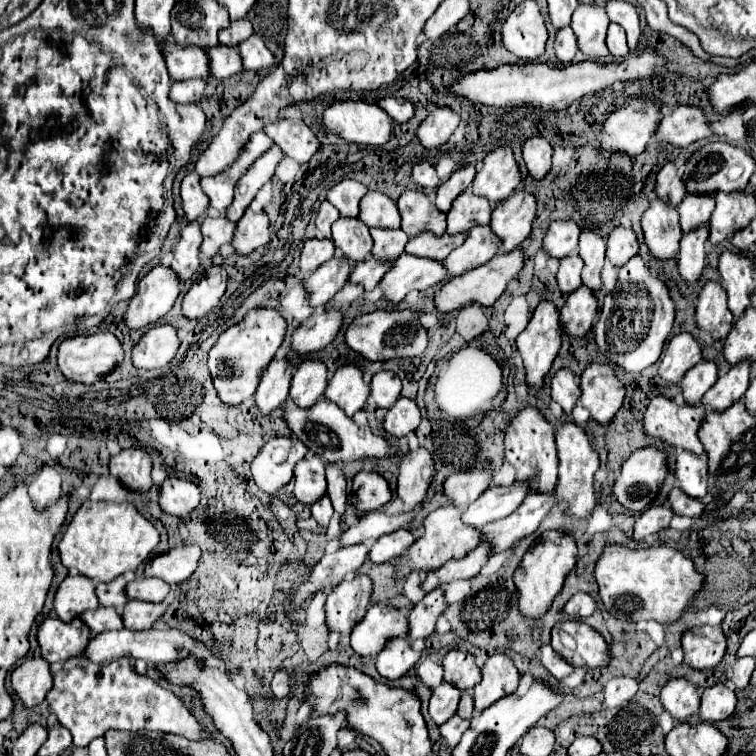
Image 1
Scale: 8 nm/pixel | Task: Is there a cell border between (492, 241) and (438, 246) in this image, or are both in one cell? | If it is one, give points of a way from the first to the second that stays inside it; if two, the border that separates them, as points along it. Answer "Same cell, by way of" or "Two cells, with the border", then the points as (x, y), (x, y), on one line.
Two cells, with the border (444, 262), (444, 259), (454, 249), (457, 249), (464, 243), (468, 232)

